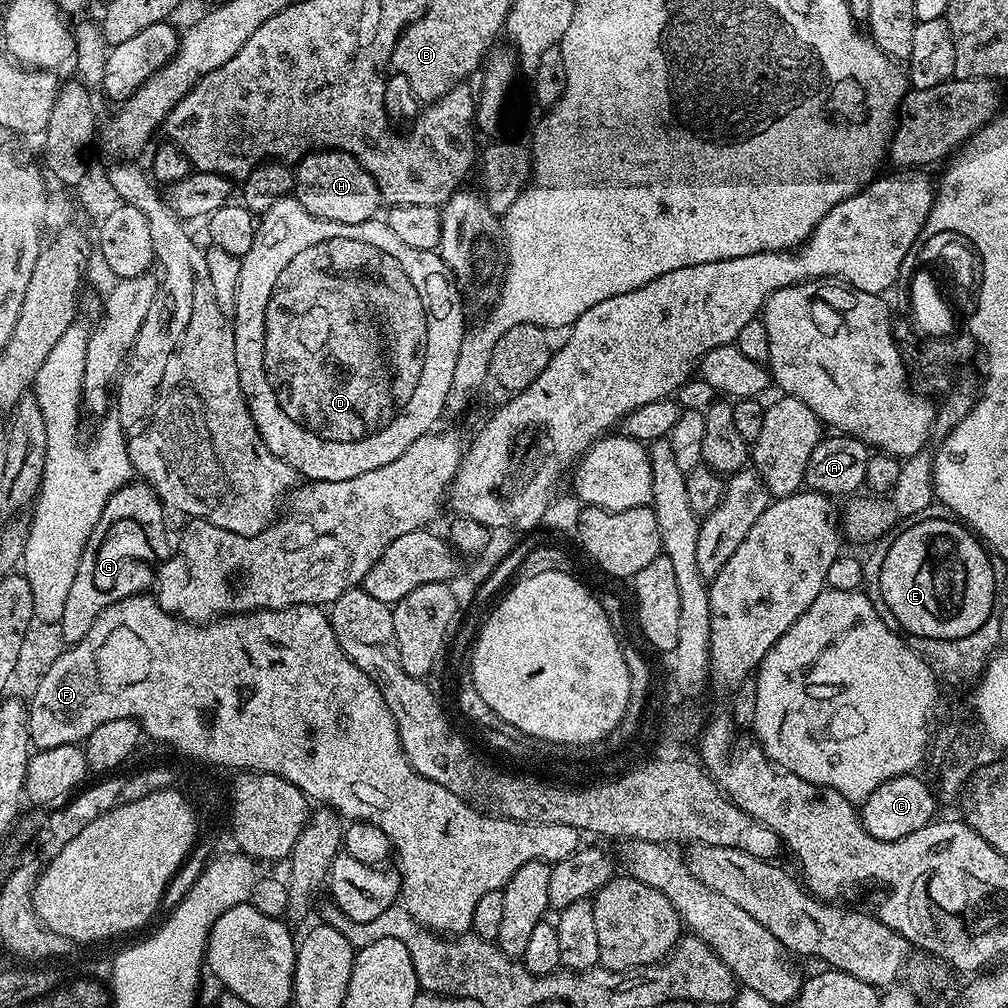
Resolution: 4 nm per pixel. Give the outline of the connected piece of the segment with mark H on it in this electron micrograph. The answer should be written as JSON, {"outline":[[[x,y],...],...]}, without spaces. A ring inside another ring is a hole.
{"outline":[[[313,150],[294,168],[294,198],[314,218],[343,224],[361,224],[373,219],[382,208],[380,191],[374,178],[350,154],[331,150]]]}

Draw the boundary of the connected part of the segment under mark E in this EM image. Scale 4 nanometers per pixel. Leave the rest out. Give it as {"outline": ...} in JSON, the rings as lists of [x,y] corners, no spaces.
{"outline":[[[952,518],[917,519],[905,528],[908,528],[905,532],[895,533],[896,541],[880,560],[882,598],[886,598],[886,606],[890,606],[896,624],[909,637],[925,636],[926,639],[956,639],[974,633],[998,604],[998,587],[985,545],[963,523]]]}

